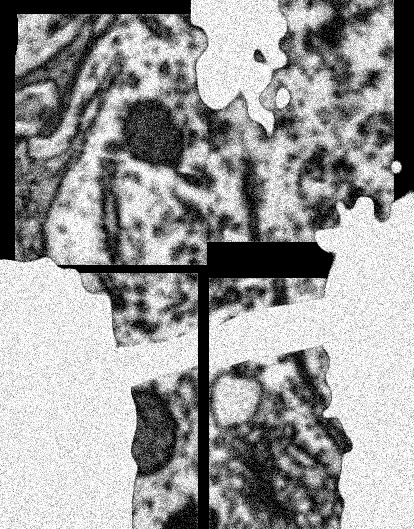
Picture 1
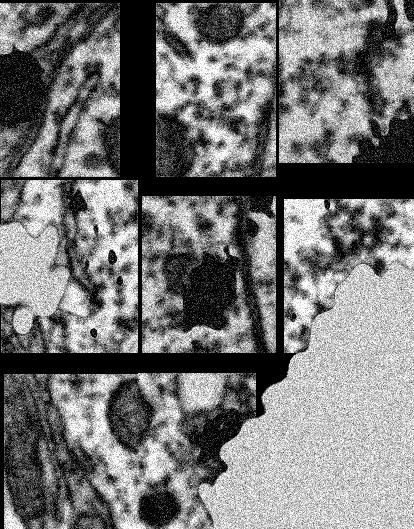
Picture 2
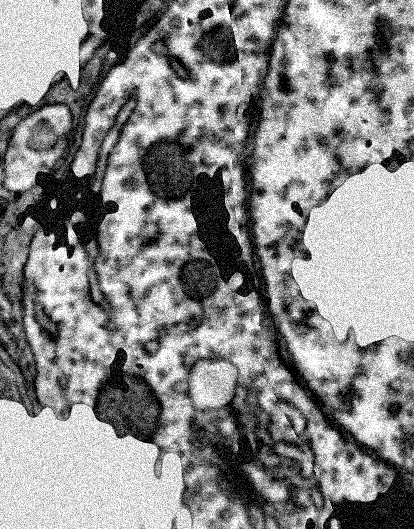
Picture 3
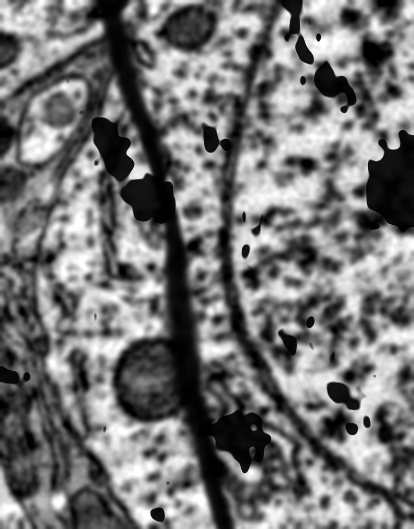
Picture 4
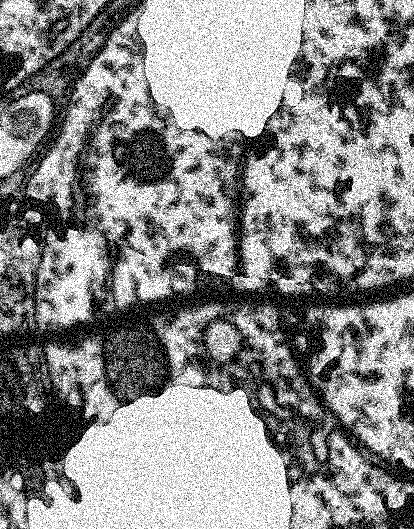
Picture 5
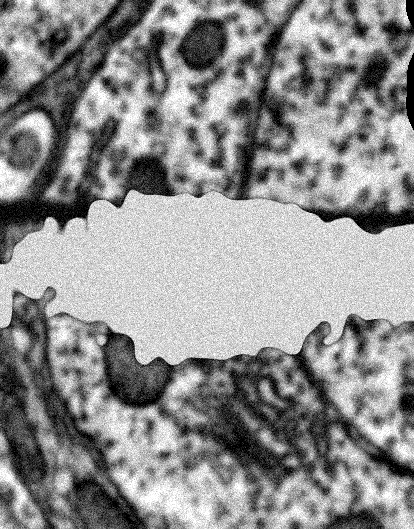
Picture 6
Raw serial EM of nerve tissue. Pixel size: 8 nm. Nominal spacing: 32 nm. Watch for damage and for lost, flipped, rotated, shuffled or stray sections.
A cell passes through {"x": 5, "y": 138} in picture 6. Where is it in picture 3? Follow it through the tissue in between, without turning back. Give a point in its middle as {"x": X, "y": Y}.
{"x": 40, "y": 141}

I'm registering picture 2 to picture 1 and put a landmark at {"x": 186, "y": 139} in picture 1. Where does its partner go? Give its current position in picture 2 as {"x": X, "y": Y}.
{"x": 200, "y": 148}

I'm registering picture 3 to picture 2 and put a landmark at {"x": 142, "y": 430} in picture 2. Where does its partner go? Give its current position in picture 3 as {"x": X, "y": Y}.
{"x": 153, "y": 429}

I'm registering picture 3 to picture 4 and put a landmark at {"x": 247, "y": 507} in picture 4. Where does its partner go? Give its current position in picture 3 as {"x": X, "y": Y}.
{"x": 271, "y": 524}

